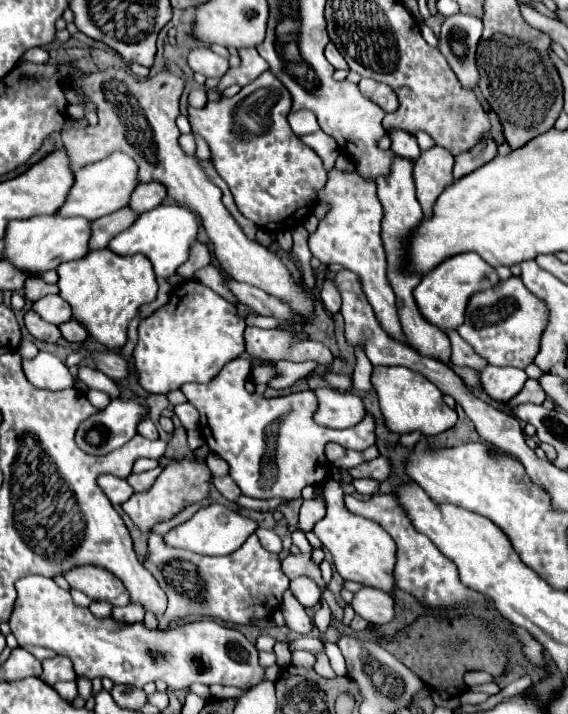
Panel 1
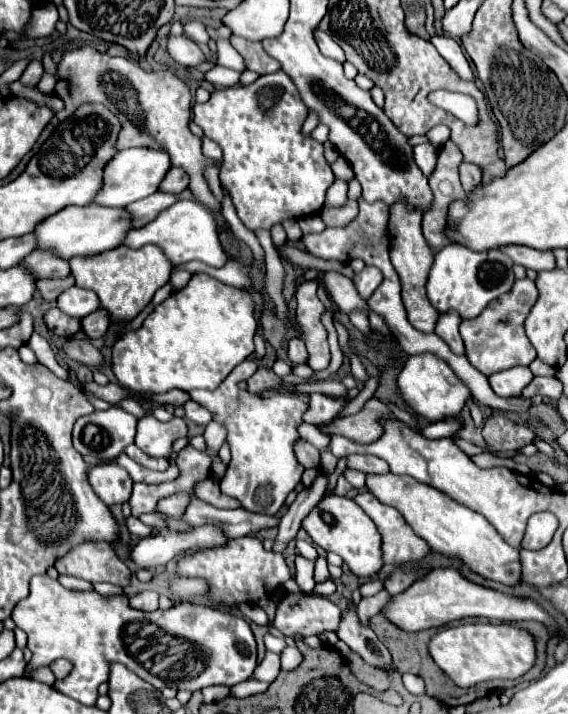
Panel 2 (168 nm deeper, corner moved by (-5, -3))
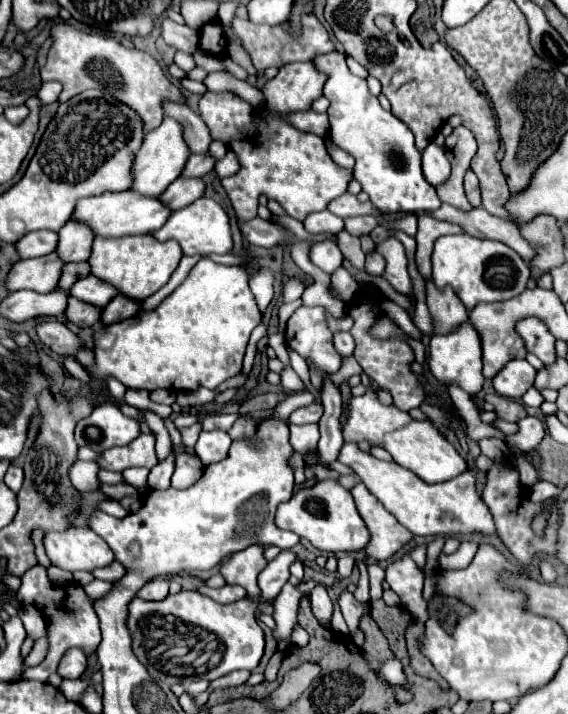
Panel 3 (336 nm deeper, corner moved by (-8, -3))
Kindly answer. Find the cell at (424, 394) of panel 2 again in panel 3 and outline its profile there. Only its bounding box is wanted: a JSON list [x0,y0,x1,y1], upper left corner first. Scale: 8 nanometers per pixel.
[428,322,484,394]

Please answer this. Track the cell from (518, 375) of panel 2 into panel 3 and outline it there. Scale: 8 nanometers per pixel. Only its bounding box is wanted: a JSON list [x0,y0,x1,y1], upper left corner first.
[494,360,536,398]

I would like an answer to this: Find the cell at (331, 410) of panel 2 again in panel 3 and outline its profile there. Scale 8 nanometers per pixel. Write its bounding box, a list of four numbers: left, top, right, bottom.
[290,404,322,424]

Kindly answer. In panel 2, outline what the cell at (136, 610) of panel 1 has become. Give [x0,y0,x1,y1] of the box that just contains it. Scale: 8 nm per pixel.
[129,592,157,612]

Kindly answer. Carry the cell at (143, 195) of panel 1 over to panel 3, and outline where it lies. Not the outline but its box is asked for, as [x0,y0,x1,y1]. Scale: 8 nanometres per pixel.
[182,152,216,178]

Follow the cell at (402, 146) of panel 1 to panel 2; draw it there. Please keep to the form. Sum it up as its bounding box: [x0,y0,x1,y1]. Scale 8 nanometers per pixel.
[413,142,437,176]

